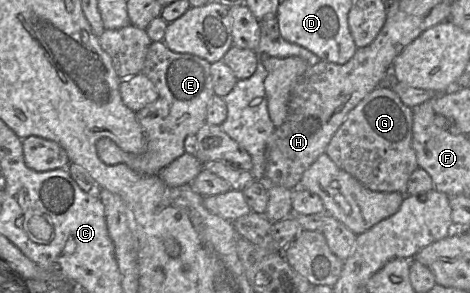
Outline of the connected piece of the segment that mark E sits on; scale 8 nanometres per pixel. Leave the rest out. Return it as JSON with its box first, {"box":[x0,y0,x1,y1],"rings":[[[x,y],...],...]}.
{"box":[96,40,214,176],"rings":[[[163,40],[150,43],[141,73],[148,77],[158,93],[156,101],[135,113],[145,137],[145,150],[140,154],[130,154],[124,152],[110,139],[102,138],[96,143],[96,152],[98,158],[106,165],[124,164],[137,174],[154,176],[159,175],[163,169],[185,153],[184,141],[186,137],[196,136],[198,130],[206,123],[206,112],[214,91],[210,63],[192,54],[173,52]]]}

